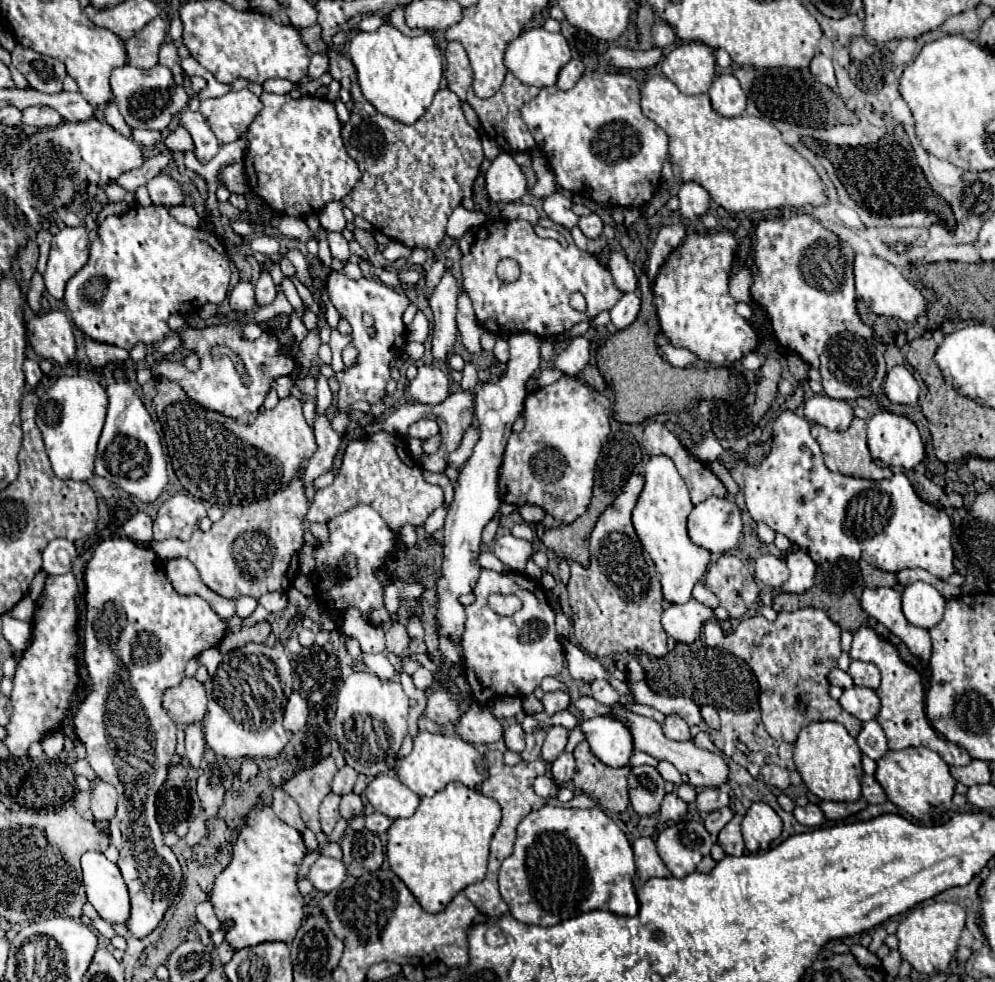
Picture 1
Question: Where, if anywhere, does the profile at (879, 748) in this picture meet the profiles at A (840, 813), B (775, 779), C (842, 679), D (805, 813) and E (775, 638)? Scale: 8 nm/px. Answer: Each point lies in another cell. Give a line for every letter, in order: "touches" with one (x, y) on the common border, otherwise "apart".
A: apart
B: apart
C: apart
D: apart
E: touches (859, 729)

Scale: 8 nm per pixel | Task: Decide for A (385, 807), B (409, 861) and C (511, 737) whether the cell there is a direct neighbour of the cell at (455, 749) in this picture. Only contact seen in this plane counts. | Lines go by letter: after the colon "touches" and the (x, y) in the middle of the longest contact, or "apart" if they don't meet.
A: touches (406, 785)
B: touches (449, 783)
C: apart

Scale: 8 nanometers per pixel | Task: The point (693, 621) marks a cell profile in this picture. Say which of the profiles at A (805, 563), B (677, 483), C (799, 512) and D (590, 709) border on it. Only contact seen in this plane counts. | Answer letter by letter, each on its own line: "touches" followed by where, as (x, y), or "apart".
A: apart
B: touches (679, 603)
C: apart
D: apart

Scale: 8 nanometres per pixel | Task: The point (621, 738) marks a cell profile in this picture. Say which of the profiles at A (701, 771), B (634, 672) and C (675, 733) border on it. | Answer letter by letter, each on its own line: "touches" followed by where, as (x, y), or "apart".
A: touches (625, 726)
B: apart
C: apart

